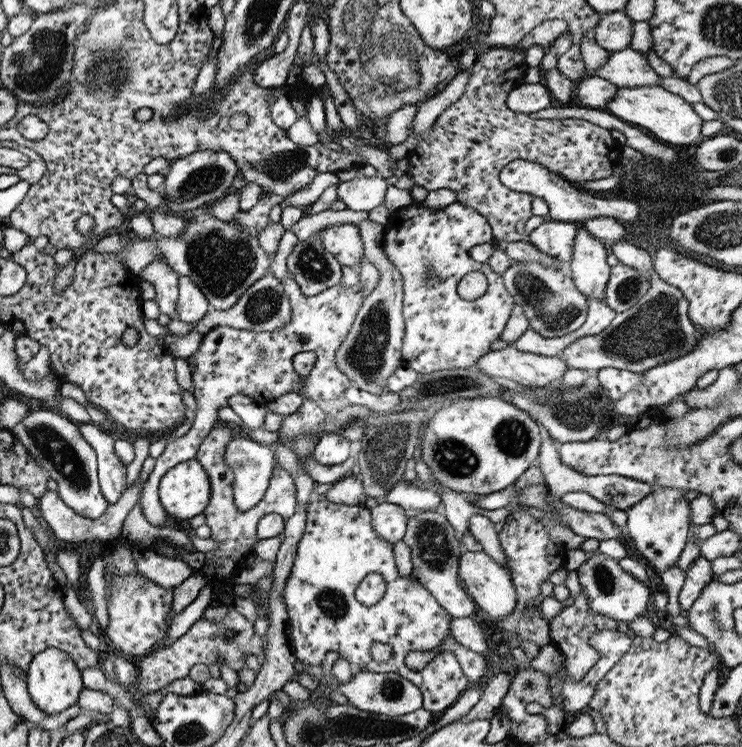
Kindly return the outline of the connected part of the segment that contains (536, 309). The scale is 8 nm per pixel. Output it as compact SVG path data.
M511 261L500 275L505 290L523 311L529 330L535 330L545 338L553 338L572 333L582 326L588 307L587 297L574 287L572 278L564 276L560 269L544 267L533 261Z

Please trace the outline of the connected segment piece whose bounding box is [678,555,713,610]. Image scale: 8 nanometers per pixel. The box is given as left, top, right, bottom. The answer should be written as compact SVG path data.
M701 555L697 556L684 571L683 585L678 593L680 608L688 609L701 590L712 582L712 577L712 563L707 562Z

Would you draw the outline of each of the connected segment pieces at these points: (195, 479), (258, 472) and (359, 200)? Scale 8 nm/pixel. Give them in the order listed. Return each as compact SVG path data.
M193 458L166 470L158 482L160 505L175 519L191 519L203 513L209 495L207 473Z
M243 434L229 439L222 452L223 462L232 471L231 497L233 505L240 511L249 510L263 498L268 487L268 479L275 464L275 454L271 446L255 442Z
M376 173L369 176L355 177L347 182L339 182L335 186L335 194L338 202L355 212L368 212L379 204L384 204L385 191L392 186L398 179L392 175L389 178L381 178Z

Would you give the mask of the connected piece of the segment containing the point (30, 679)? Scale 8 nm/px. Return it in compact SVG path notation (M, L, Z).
M47 648L39 652L28 664L26 685L31 702L45 714L57 714L77 702L82 685L81 671L65 652L57 648Z

